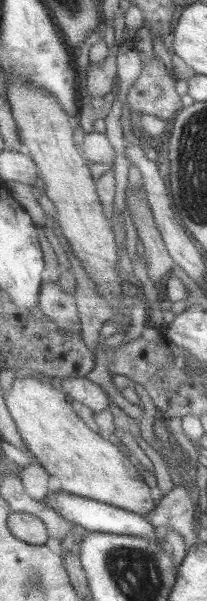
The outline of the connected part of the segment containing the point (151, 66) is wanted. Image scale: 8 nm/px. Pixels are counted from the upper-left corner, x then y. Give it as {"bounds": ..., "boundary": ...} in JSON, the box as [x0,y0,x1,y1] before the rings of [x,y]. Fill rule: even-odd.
{"bounds":[125,50,182,121],"boundary":[[[138,50],[138,57],[142,64],[141,72],[138,78],[130,85],[130,88],[127,89],[125,104],[130,110],[139,114],[149,114],[166,121],[168,118],[174,117],[182,108],[180,96],[176,93],[177,89],[175,87],[178,79],[170,77],[162,61],[158,59],[155,53],[153,55],[154,58]]]}

